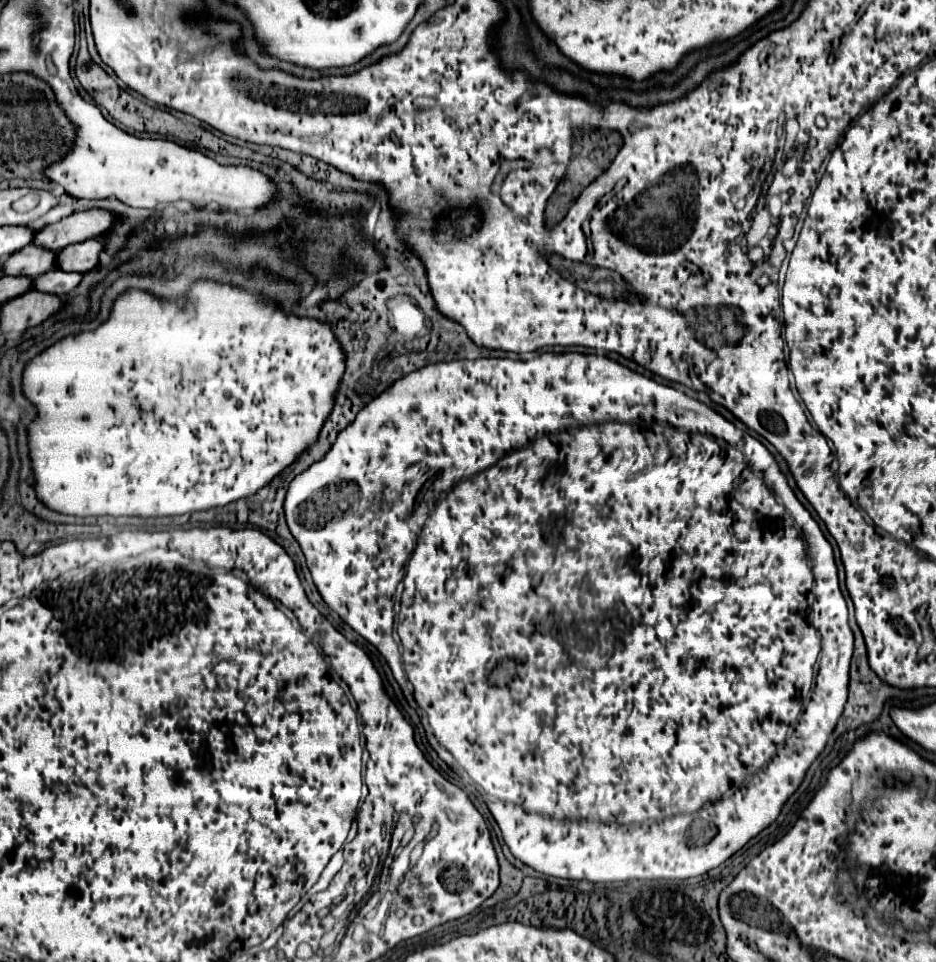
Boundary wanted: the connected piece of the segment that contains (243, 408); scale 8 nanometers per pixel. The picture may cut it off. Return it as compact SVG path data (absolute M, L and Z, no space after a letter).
M215 281L195 283L191 293L189 293L189 301L187 301L185 309L179 309L175 303L157 301L153 295L149 295L145 291L127 291L123 297L117 299L109 319L101 327L97 327L91 333L79 333L79 335L65 337L63 341L55 343L53 347L49 347L41 355L37 355L25 369L23 391L25 391L27 399L37 409L37 415L29 425L29 447L31 447L33 471L35 471L35 479L37 479L37 497L49 509L59 511L59 513L67 513L67 515L141 515L141 517L155 517L155 515L181 515L181 513L189 513L189 511L207 511L207 509L213 509L217 505L227 505L227 503L237 501L245 495L251 495L251 493L255 493L255 489L261 489L263 485L267 485L267 481L271 481L271 477L275 477L275 473L281 473L287 465L291 465L291 461L303 449L307 449L307 445L311 445L311 441L319 435L319 429L323 427L323 421L327 421L327 413L331 413L331 405L335 401L335 389L339 387L339 377L343 375L343 361L345 361L345 357L343 357L341 345L335 339L335 335L331 333L331 327L327 323L319 323L319 321L307 319L307 317L303 317L303 319L301 317L287 317L287 315L283 315L283 311L279 311L265 297L249 295L243 289L233 289L229 285L219 285Z

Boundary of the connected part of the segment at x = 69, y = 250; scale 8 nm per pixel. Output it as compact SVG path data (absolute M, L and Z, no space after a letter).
M83 241L69 245L59 251L57 255L57 267L63 271L77 271L77 273L87 273L97 267L99 255L105 249L105 243L99 241Z

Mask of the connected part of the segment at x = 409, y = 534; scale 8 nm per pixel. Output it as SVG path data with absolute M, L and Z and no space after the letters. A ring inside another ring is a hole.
M524 353L517 358L490 357L489 359L475 359L475 361L451 361L451 363L435 363L435 365L427 365L423 369L417 369L415 373L409 373L407 377L401 377L399 381L395 381L379 397L375 397L371 403L367 403L357 413L355 421L351 425L347 425L337 435L335 443L325 453L325 457L315 461L309 469L299 473L291 481L287 495L285 495L283 511L285 511L289 531L297 539L297 543L301 545L301 551L307 559L307 567L311 571L313 583L317 585L317 591L321 593L323 601L349 627L353 627L363 639L367 639L371 645L375 645L381 651L381 655L387 659L389 667L395 673L395 677L397 677L395 680L402 688L407 701L419 709L431 747L439 753L439 757L451 767L453 772L462 778L464 783L473 785L474 790L482 793L489 811L493 813L495 821L501 827L503 839L509 845L511 853L519 861L523 861L525 865L537 869L539 873L555 875L555 877L563 877L563 879L587 879L593 883L607 883L607 881L627 881L627 879L687 879L687 877L703 875L713 867L719 867L733 853L737 853L749 839L753 839L757 833L761 833L765 827L769 827L777 819L783 803L789 799L791 793L795 793L795 789L801 785L801 781L805 777L805 771L817 759L817 755L823 751L823 747L829 739L829 733L833 731L833 727L837 725L837 719L841 717L841 713L845 709L847 685L849 685L849 661L851 661L851 653L853 653L853 633L851 633L849 623L847 623L847 605L845 605L845 599L843 599L841 589L839 589L833 549L831 549L829 541L823 537L817 521L809 515L809 511L799 503L799 499L795 497L791 487L787 485L787 479L779 471L775 457L767 451L767 447L759 439L737 429L733 423L729 423L725 417L721 417L709 405L705 405L697 399L691 399L673 387L661 385L661 383L657 383L657 381L653 381L641 373L635 373L635 371L631 371L631 369L627 369L627 367L623 367L623 365L615 363L613 359L607 359L603 355ZM399 581L403 581L403 585L405 585L405 591L401 595L401 611L399 611L399 619L397 619L397 633L399 633L401 645L403 645L403 661L401 661L399 647L397 647L395 639L391 637L393 635L393 621L395 621L395 589L397 589ZM817 657L819 657L819 671L817 671L817 677L813 683L813 665L815 665ZM407 679L411 681L411 685L415 689L417 703L427 711L427 717L429 717L429 723L431 723L435 735L427 727L429 723L427 723L425 711L414 702L413 693L407 688Z

